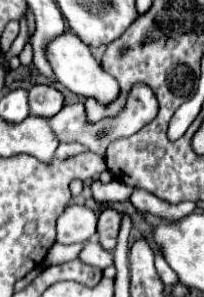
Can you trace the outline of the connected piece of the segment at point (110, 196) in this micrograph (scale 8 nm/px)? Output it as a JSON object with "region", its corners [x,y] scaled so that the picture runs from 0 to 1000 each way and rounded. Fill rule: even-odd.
{"region":[[[480,599],[451,613],[451,667],[461,680],[500,687],[500,694],[529,694],[529,687],[559,687],[559,680],[608,680],[627,673],[647,633],[578,613],[578,606],[549,606],[539,620],[500,620]]]}

